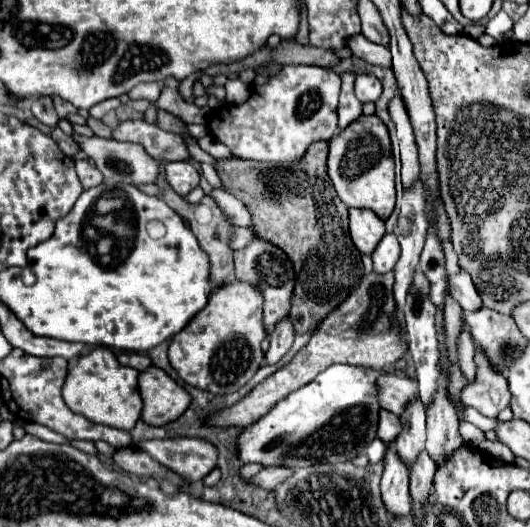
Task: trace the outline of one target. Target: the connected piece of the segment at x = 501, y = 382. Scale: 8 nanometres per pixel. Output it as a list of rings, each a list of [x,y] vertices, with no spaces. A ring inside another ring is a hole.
[[[475,353],[477,377],[473,385],[463,389],[463,403],[467,407],[475,407],[485,417],[497,417],[505,407],[509,407],[509,389],[507,379],[499,377],[487,361],[483,361],[483,353]]]

